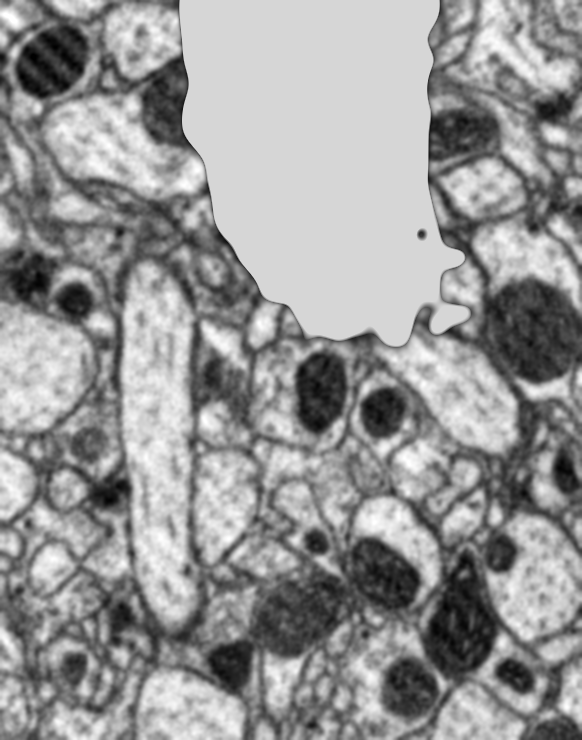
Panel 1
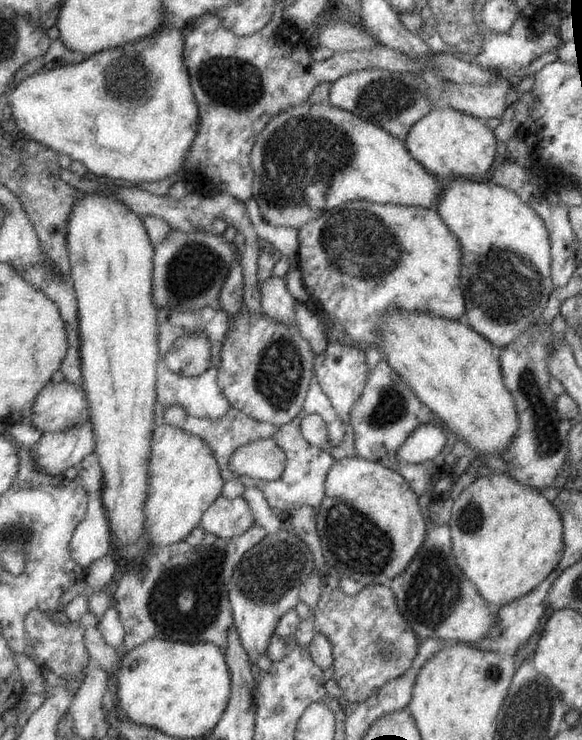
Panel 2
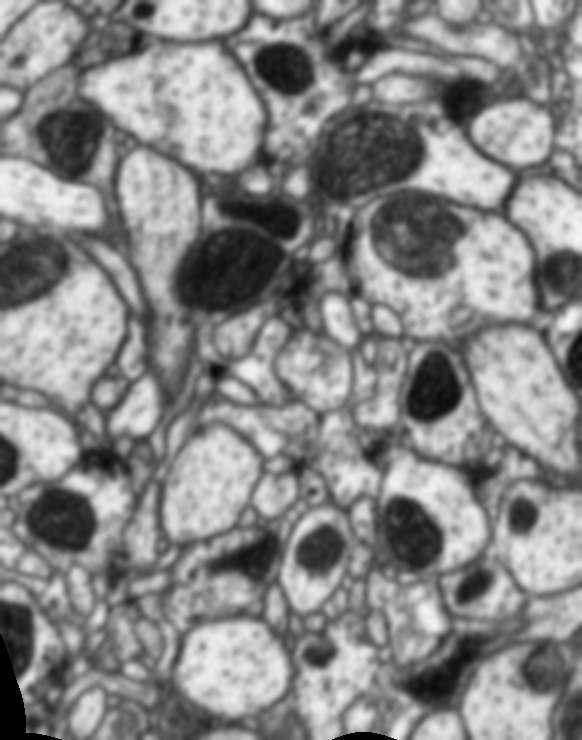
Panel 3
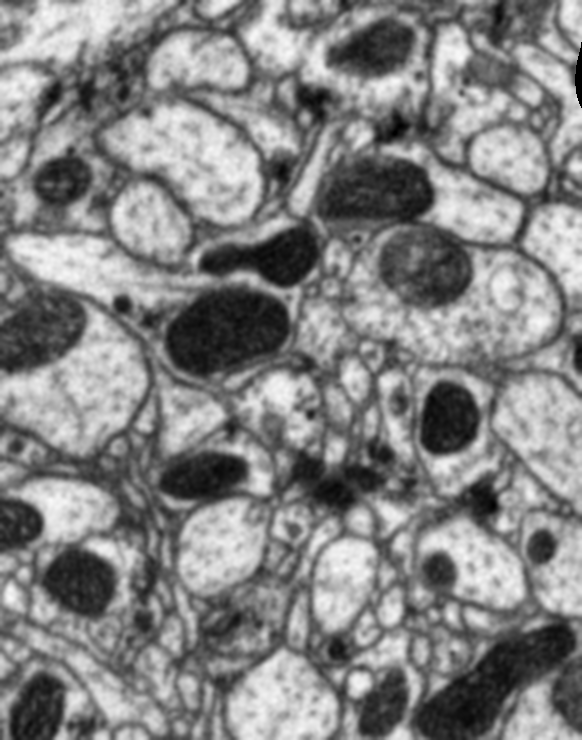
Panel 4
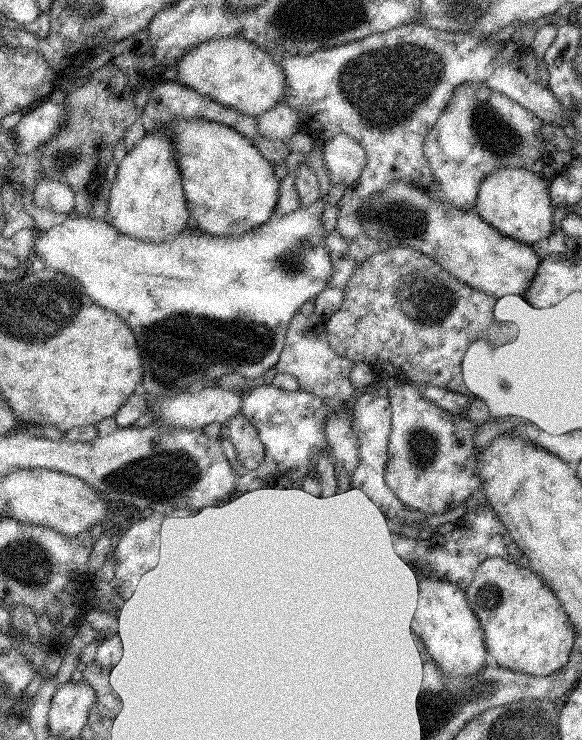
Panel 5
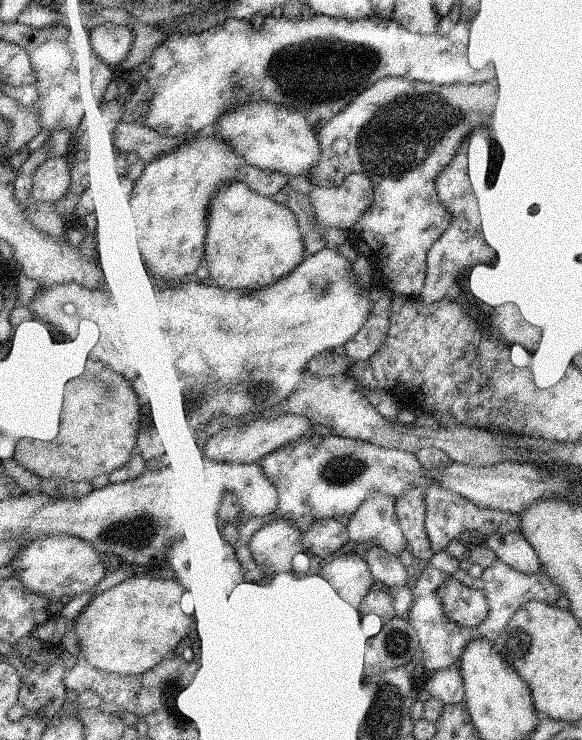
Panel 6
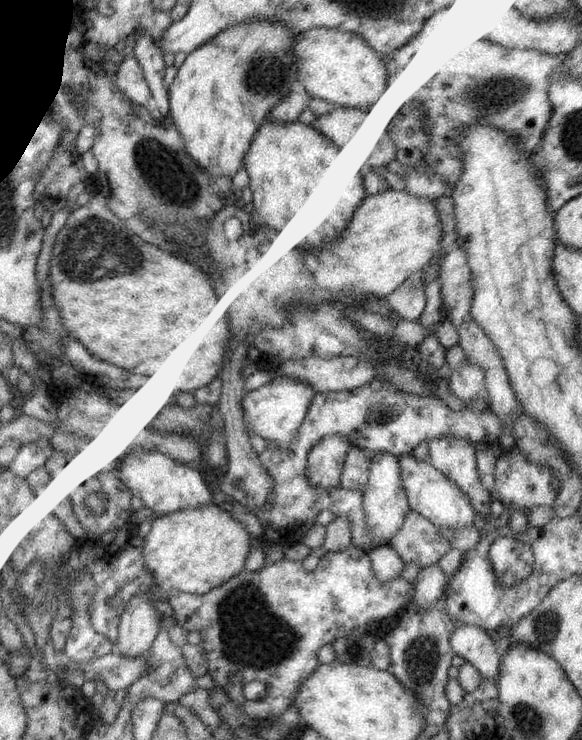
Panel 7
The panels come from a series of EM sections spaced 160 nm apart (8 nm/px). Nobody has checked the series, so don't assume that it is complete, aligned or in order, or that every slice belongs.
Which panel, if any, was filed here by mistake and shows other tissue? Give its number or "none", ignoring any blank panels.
none

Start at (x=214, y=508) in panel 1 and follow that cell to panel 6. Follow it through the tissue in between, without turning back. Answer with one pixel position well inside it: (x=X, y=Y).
(x=131, y=628)

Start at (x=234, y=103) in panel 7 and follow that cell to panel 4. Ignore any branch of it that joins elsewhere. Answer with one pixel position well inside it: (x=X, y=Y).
(x=143, y=218)

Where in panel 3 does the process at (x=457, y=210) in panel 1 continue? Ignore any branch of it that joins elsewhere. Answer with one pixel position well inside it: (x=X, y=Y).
(x=519, y=133)

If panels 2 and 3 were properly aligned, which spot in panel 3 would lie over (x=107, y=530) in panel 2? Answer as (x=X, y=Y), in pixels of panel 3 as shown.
(x=156, y=513)

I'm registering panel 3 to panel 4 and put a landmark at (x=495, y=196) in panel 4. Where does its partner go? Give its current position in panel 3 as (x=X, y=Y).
(x=500, y=172)

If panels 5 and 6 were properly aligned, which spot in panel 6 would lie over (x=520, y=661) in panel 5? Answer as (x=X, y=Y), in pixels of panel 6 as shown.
(x=561, y=696)

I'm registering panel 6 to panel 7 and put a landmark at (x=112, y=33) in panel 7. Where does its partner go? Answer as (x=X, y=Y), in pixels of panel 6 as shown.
(x=41, y=144)

